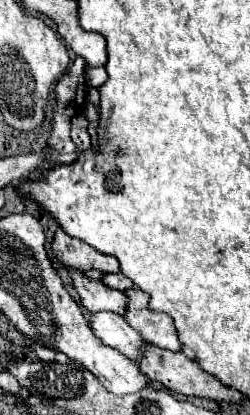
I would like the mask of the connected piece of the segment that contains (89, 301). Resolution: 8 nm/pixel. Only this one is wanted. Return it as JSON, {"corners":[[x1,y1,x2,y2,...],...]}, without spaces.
{"corners":[[70,272,72,280,74,280,74,288,80,294,80,304,90,310,90,312,100,312,100,310,110,310,116,312,120,316,126,316,126,304,128,304,128,296,120,290,112,290,104,284,100,284,100,280,88,280,84,274,80,272]]}

